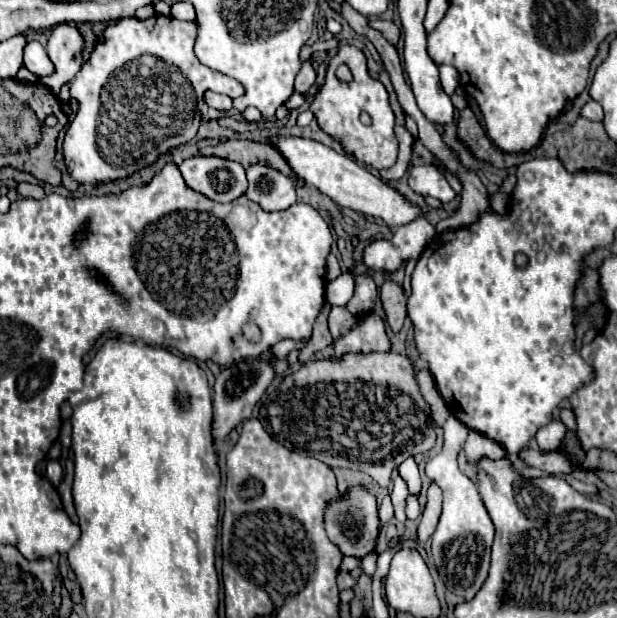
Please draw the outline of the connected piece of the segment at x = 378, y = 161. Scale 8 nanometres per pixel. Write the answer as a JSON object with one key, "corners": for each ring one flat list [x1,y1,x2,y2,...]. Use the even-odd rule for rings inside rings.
{"corners":[[344,45,338,49,338,53,330,59,328,71,326,71,326,79,324,85,318,89,318,93,314,95,312,103,310,103,310,111,314,113,318,125,322,127,324,133,328,133,330,137,338,139,340,145,344,147,344,151,354,157,360,163,366,163,370,167,380,169,388,169,396,163,398,157,398,139,394,135,394,111,390,107,390,99,388,99,388,91,384,89,384,85,370,77,368,73,368,65,366,65,366,55,354,47,354,45],[338,65,348,65,354,81,352,83,340,83,334,77,334,71],[360,111,366,111,372,117,372,125,366,127,360,123]]}

